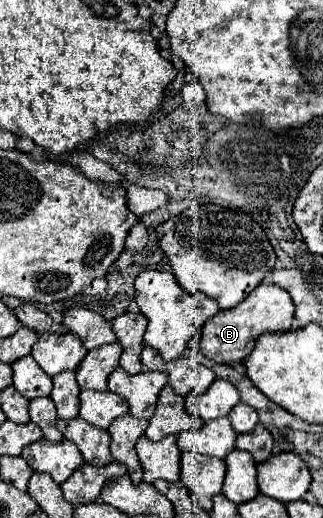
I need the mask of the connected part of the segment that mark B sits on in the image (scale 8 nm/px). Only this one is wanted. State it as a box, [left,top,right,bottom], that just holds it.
[200,282,294,364]

